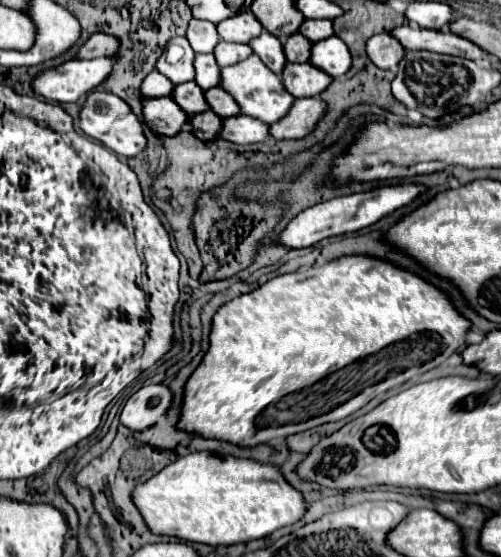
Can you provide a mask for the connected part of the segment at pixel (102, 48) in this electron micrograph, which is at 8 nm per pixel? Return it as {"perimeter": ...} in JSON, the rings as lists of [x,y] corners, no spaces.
{"perimeter":[[[94,33],[78,51],[76,59],[96,59],[96,57],[110,57],[118,49],[118,41],[112,35]]]}

